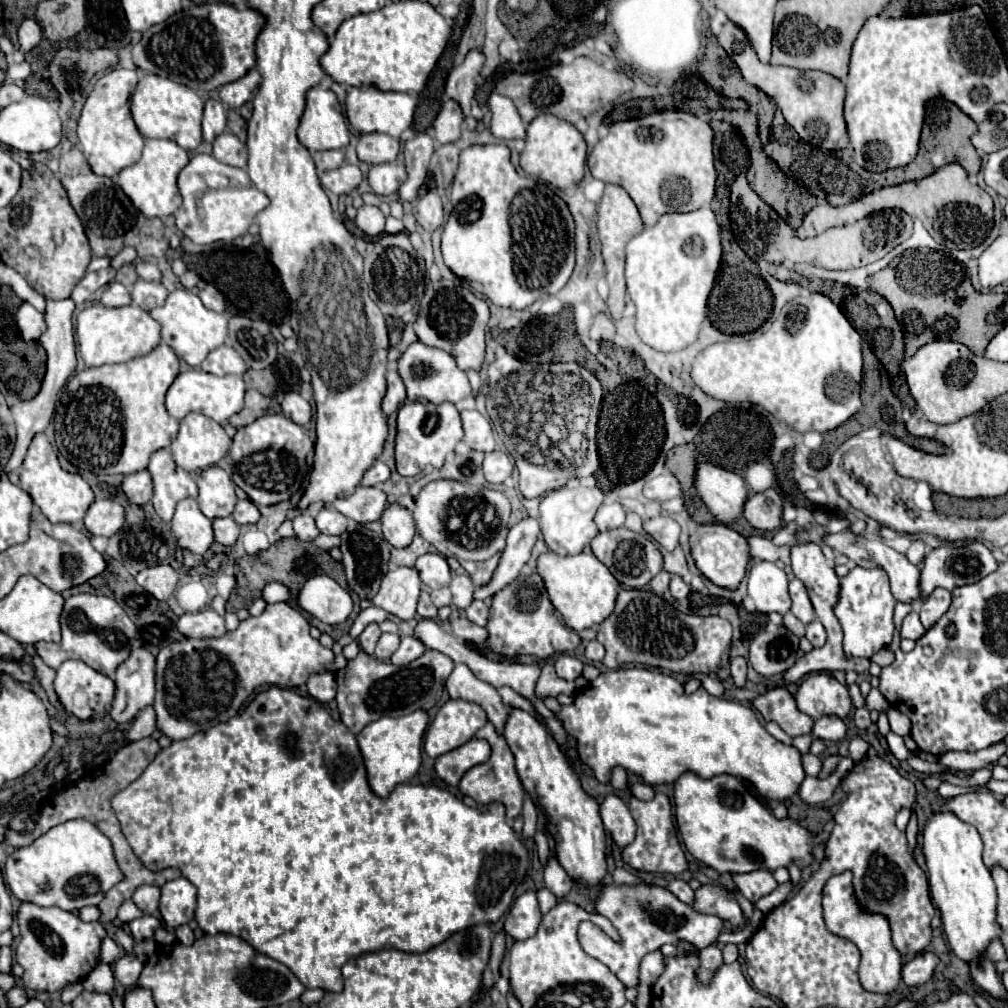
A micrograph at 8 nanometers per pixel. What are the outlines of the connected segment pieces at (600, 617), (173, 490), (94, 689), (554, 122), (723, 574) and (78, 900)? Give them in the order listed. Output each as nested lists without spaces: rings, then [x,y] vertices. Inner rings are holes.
[[[543,553],[537,561],[537,571],[541,573],[549,599],[555,605],[555,609],[561,613],[567,627],[581,631],[593,625],[599,625],[613,613],[613,605],[617,601],[619,593],[619,581],[609,573],[609,569],[593,557],[593,553],[577,553],[569,557],[561,557],[557,553]]]
[[[169,447],[151,455],[149,473],[153,477],[153,507],[163,521],[171,521],[175,503],[185,497],[197,497],[197,485],[189,471],[177,467]]]
[[[65,661],[59,669],[57,669],[57,677],[53,681],[55,691],[59,695],[59,701],[63,703],[63,707],[75,715],[81,721],[89,721],[95,715],[103,715],[111,709],[113,705],[113,697],[115,697],[115,681],[95,669],[91,669],[89,665],[85,665],[83,661]]]
[[[539,115],[527,127],[525,149],[521,153],[521,167],[527,175],[539,177],[559,189],[573,189],[581,183],[587,161],[587,143],[573,123],[561,121],[553,115]]]
[[[707,523],[693,533],[693,539],[689,539],[689,545],[691,545],[691,555],[695,559],[697,569],[707,579],[711,579],[715,585],[735,589],[741,583],[751,557],[749,557],[747,539],[741,537],[737,531],[733,531],[731,527],[727,527],[723,523]],[[697,537],[701,537],[701,539],[697,539]]]
[[[75,819],[75,821],[65,821],[61,825],[55,825],[45,835],[35,839],[29,847],[15,849],[7,857],[7,865],[5,865],[7,885],[19,901],[31,901],[37,905],[57,905],[65,911],[79,911],[81,907],[87,907],[87,905],[99,905],[103,895],[115,883],[119,883],[121,877],[123,875],[113,857],[111,841],[93,823],[85,819]]]

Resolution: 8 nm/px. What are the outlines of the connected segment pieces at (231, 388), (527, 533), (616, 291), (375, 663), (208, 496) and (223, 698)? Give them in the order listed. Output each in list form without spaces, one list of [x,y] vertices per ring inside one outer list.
[[[185,359],[180,360],[180,369],[177,379],[173,381],[173,385],[167,391],[167,411],[171,417],[175,419],[183,419],[187,413],[203,413],[211,419],[215,419],[217,423],[227,421],[229,417],[233,417],[235,413],[239,413],[243,409],[243,395],[245,395],[245,381],[237,375],[225,375],[225,377],[217,377],[211,373],[201,371],[199,367],[191,367]]]
[[[527,517],[527,519],[519,521],[517,525],[513,525],[509,529],[507,545],[503,549],[503,555],[499,559],[499,565],[497,565],[491,581],[487,585],[479,585],[475,589],[473,597],[489,599],[491,595],[495,595],[495,591],[509,585],[519,575],[523,565],[529,561],[531,549],[537,541],[537,535],[539,535],[539,523],[533,517]]]
[[[607,185],[605,187],[605,195],[599,201],[599,209],[597,209],[597,229],[599,229],[599,239],[601,239],[601,245],[603,245],[603,259],[605,259],[607,281],[609,281],[607,307],[609,307],[609,313],[613,315],[613,319],[621,319],[623,307],[625,307],[625,297],[627,297],[627,289],[625,289],[625,245],[631,237],[635,237],[637,233],[643,231],[643,221],[639,217],[639,211],[637,211],[633,199],[629,197],[629,193],[625,193],[625,189],[621,189],[621,185]]]
[[[427,649],[417,661],[397,667],[393,663],[379,661],[365,651],[359,651],[355,659],[347,663],[345,669],[335,671],[337,681],[337,705],[341,721],[353,731],[359,733],[365,725],[389,715],[401,717],[417,709],[431,709],[443,695],[443,685],[449,673],[453,671],[453,661],[433,649]]]
[[[217,465],[207,467],[197,477],[199,485],[199,509],[205,517],[217,519],[217,517],[229,517],[235,509],[237,495],[235,495],[235,483],[231,477]]]
[[[287,603],[267,605],[259,617],[249,617],[239,623],[235,631],[227,631],[219,639],[187,639],[175,641],[163,647],[157,655],[157,695],[155,695],[155,713],[157,729],[177,741],[187,739],[197,731],[207,731],[217,723],[223,723],[237,715],[247,697],[261,685],[279,685],[279,687],[299,687],[305,685],[309,675],[329,671],[335,655],[331,649],[323,647],[317,639],[309,635],[311,625],[305,617],[289,607]]]

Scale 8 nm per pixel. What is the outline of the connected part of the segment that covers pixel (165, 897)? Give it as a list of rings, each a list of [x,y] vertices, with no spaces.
[[[185,877],[167,881],[161,887],[159,913],[167,927],[177,929],[179,925],[187,925],[193,919],[195,893],[197,893],[197,889]]]

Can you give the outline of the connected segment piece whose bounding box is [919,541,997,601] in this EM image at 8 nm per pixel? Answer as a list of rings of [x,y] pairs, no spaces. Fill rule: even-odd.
[[[975,541],[975,543],[967,545],[967,547],[963,547],[961,551],[963,553],[959,555],[959,559],[953,559],[955,557],[955,551],[951,547],[937,547],[929,555],[925,555],[925,559],[921,563],[921,579],[919,579],[921,601],[925,601],[937,587],[943,587],[947,591],[953,591],[955,587],[977,583],[977,581],[981,581],[983,577],[987,577],[989,573],[993,573],[997,569],[995,557],[991,555],[991,551],[983,543]]]

